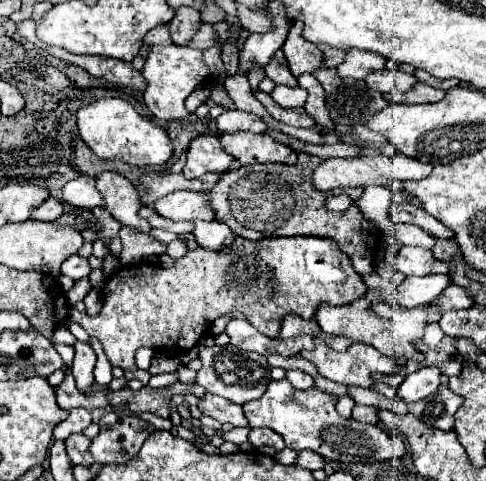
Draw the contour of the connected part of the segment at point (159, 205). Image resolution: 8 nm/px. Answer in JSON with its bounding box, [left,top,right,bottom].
[154,190,214,220]

